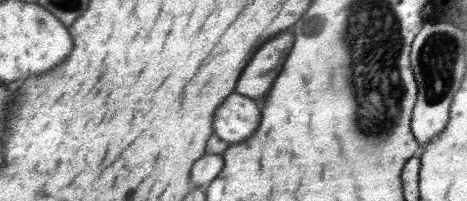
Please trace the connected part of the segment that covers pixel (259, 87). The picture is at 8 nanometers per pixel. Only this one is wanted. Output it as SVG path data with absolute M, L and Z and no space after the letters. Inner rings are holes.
M282 32L282 36L274 36L274 40L262 44L262 48L258 48L258 52L250 58L242 76L238 78L236 92L252 96L254 100L264 96L282 70L282 64L292 48L292 42L294 34Z

